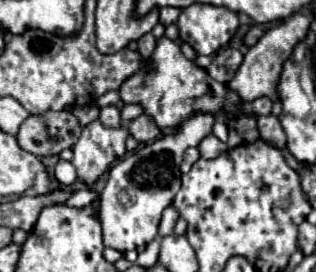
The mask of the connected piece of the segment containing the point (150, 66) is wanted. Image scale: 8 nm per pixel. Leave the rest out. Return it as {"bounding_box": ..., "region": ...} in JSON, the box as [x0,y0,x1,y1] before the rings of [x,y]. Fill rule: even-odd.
{"bounding_box":[118,36,260,142],"region":[[[166,36],[158,38],[152,56],[144,62],[144,66],[138,72],[134,72],[122,82],[118,94],[124,100],[124,104],[142,104],[144,114],[148,114],[160,130],[176,128],[184,118],[192,116],[192,112],[218,112],[222,108],[224,114],[234,116],[234,128],[242,132],[246,142],[256,142],[260,138],[256,132],[256,124],[252,124],[254,116],[238,114],[240,98],[236,96],[236,92],[232,92],[226,84],[220,86],[216,80],[212,80],[204,68],[188,60],[180,52],[180,46],[168,40]]]}

